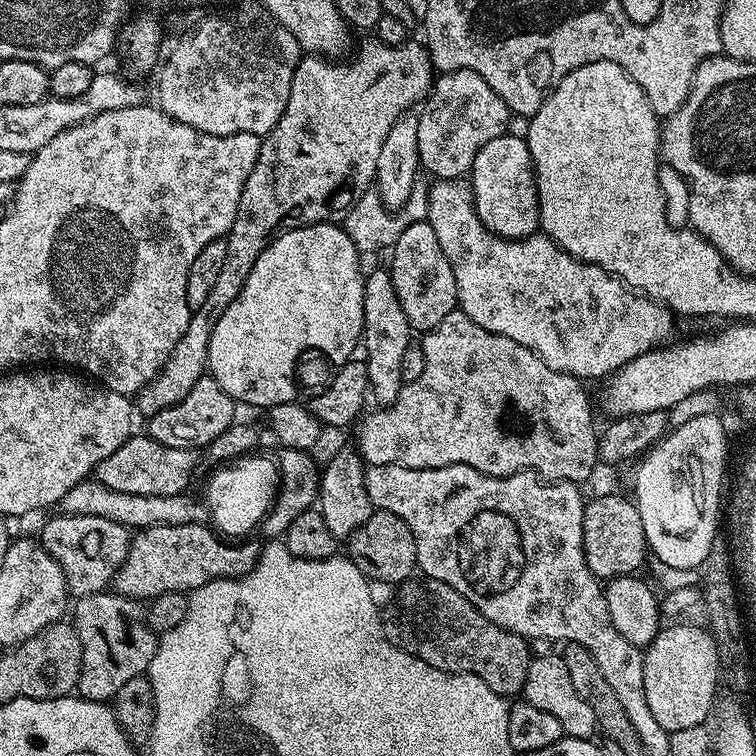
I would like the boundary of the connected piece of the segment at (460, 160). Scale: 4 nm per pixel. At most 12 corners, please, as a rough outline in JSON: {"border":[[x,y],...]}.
{"border":[[474,70],[437,75],[419,109],[422,168],[471,169],[509,131],[506,102]]}

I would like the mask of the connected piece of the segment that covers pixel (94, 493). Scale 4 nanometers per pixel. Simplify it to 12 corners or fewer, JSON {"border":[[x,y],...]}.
{"border":[[95,478],[61,498],[65,516],[110,518],[129,530],[204,524],[192,494],[122,494]]}

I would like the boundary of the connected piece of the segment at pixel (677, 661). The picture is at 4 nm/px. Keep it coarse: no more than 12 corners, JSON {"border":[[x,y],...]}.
{"border":[[692,624],[644,652],[646,706],[669,733],[705,723],[718,653]]}

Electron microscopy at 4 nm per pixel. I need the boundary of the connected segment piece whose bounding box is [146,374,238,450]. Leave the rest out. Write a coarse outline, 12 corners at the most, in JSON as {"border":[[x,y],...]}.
{"border":[[212,375],[158,410],[146,432],[166,446],[204,450],[237,419]]}

